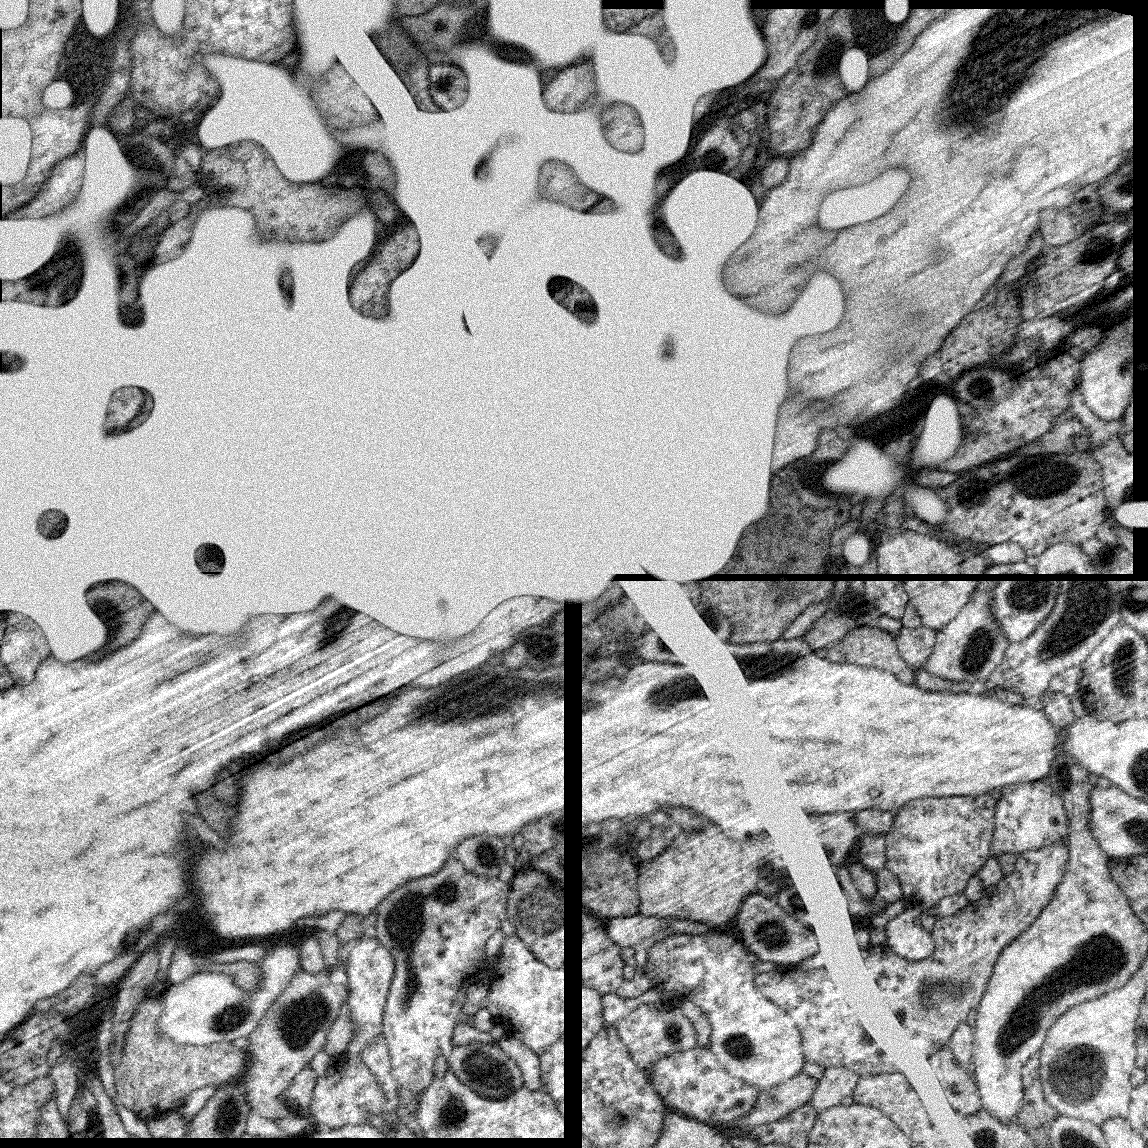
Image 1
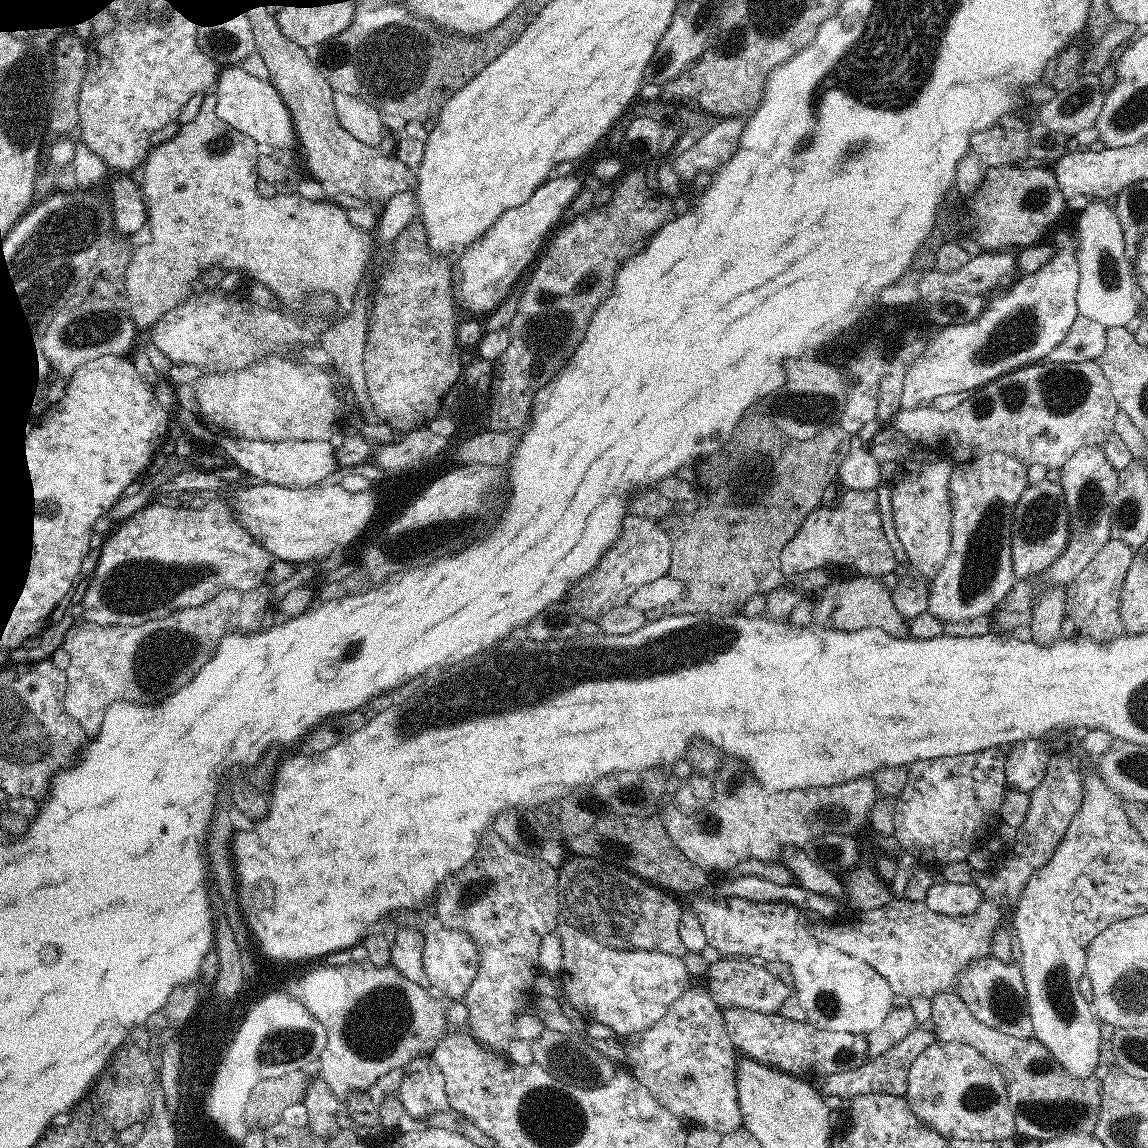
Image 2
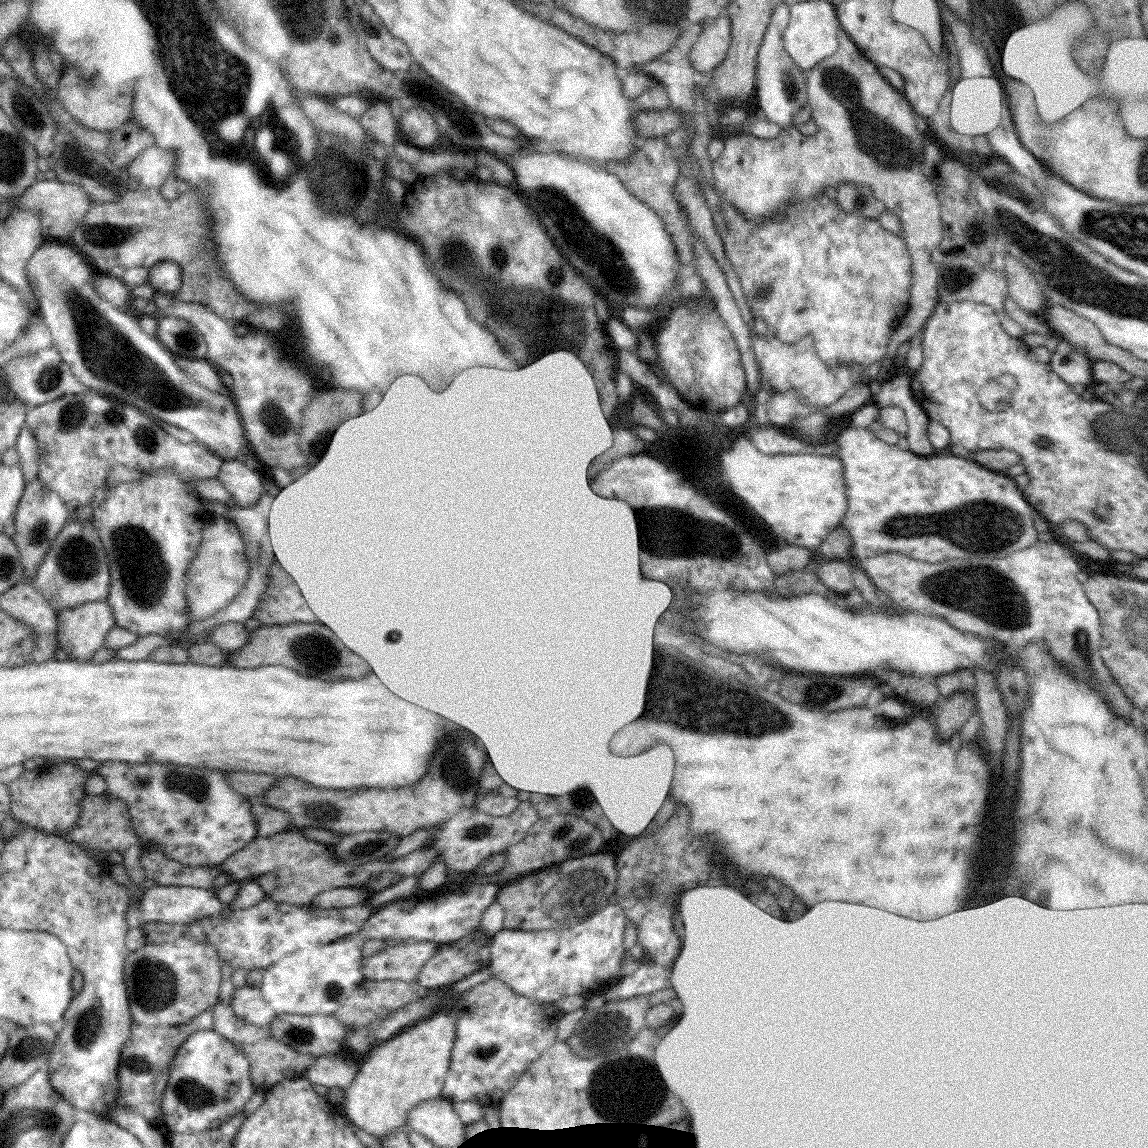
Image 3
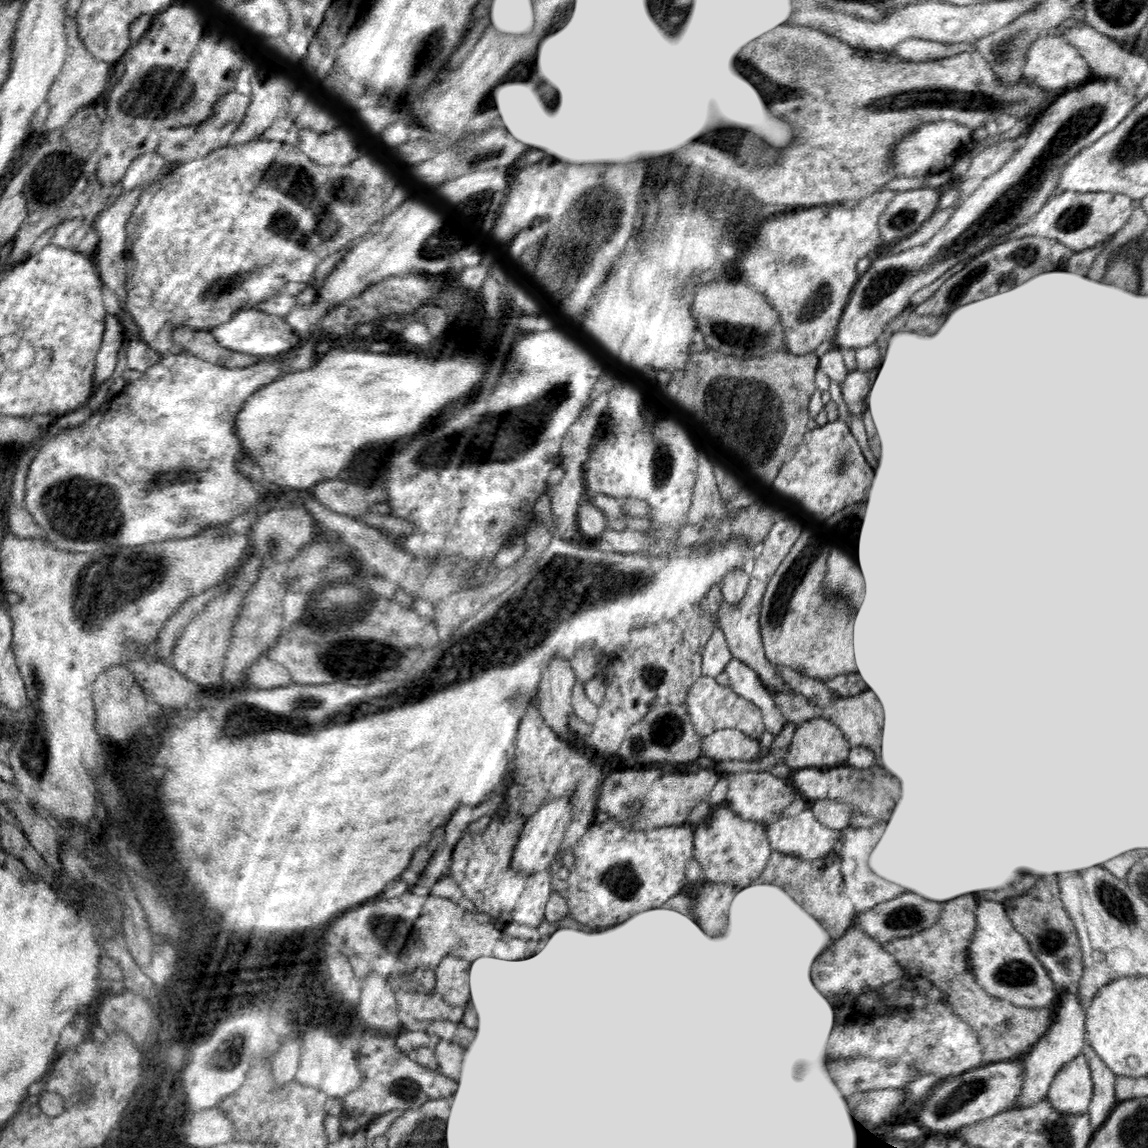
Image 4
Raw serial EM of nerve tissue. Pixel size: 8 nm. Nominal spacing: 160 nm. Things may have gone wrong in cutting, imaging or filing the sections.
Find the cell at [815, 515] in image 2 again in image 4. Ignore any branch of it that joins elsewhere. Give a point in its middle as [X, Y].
[826, 472]

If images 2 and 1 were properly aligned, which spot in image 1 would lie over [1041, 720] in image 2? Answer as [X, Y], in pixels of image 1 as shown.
[1051, 773]

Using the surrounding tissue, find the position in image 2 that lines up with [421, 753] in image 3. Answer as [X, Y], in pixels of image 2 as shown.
[775, 736]

